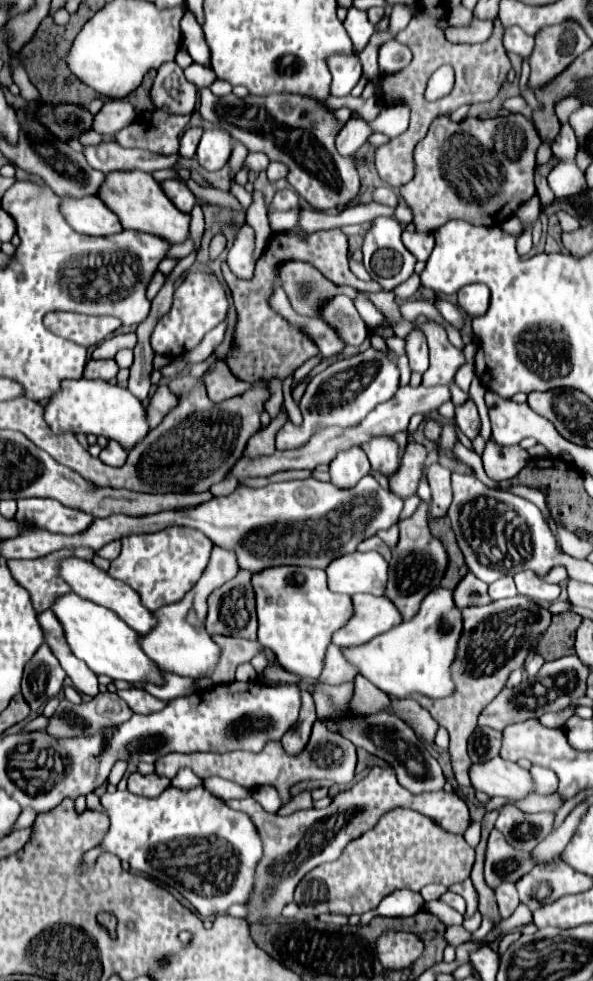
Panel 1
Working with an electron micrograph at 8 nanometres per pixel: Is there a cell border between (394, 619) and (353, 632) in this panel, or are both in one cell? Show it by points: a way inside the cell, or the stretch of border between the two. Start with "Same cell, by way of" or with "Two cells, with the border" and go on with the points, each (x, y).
Same cell, by way of (373, 621)

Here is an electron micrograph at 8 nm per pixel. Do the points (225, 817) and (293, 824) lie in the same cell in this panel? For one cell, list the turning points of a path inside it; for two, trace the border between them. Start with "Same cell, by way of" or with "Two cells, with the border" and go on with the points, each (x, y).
Two cells, with the border (226, 802), (228, 807), (241, 811), (250, 817), (262, 840), (263, 855), (255, 868), (255, 888), (253, 888), (249, 900)

